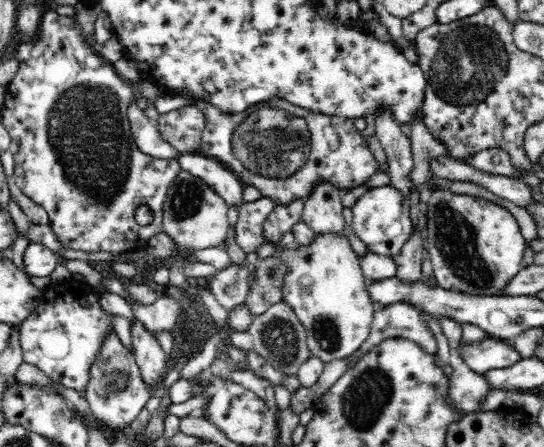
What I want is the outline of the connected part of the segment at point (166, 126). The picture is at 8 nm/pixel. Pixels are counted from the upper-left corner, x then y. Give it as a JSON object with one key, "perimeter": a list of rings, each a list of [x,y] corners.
{"perimeter":[[[184,105],[179,109],[161,113],[156,124],[161,138],[180,153],[199,153],[206,118],[197,105]]]}

